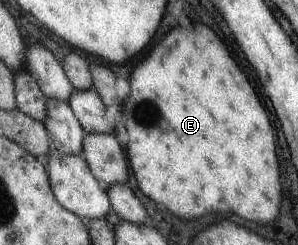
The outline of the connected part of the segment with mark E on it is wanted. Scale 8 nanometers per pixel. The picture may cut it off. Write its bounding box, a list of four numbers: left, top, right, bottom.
[122,24,281,222]

